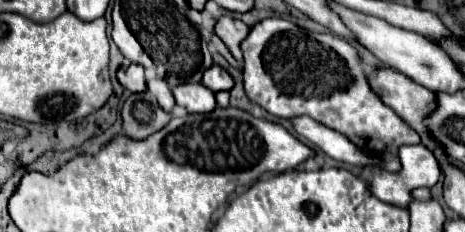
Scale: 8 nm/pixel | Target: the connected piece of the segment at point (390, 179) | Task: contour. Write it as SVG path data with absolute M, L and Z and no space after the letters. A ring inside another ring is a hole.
M416 144L416 146L402 146L400 148L400 162L402 162L402 172L398 174L392 174L388 170L382 170L378 166L368 166L368 190L370 194L374 194L376 198L380 198L382 202L388 202L388 204L394 204L394 206L408 206L412 201L410 196L410 190L414 188L420 188L420 186L426 186L426 188L432 188L438 178L440 178L440 166L434 158L434 154L430 154L430 150L424 146L424 144Z

